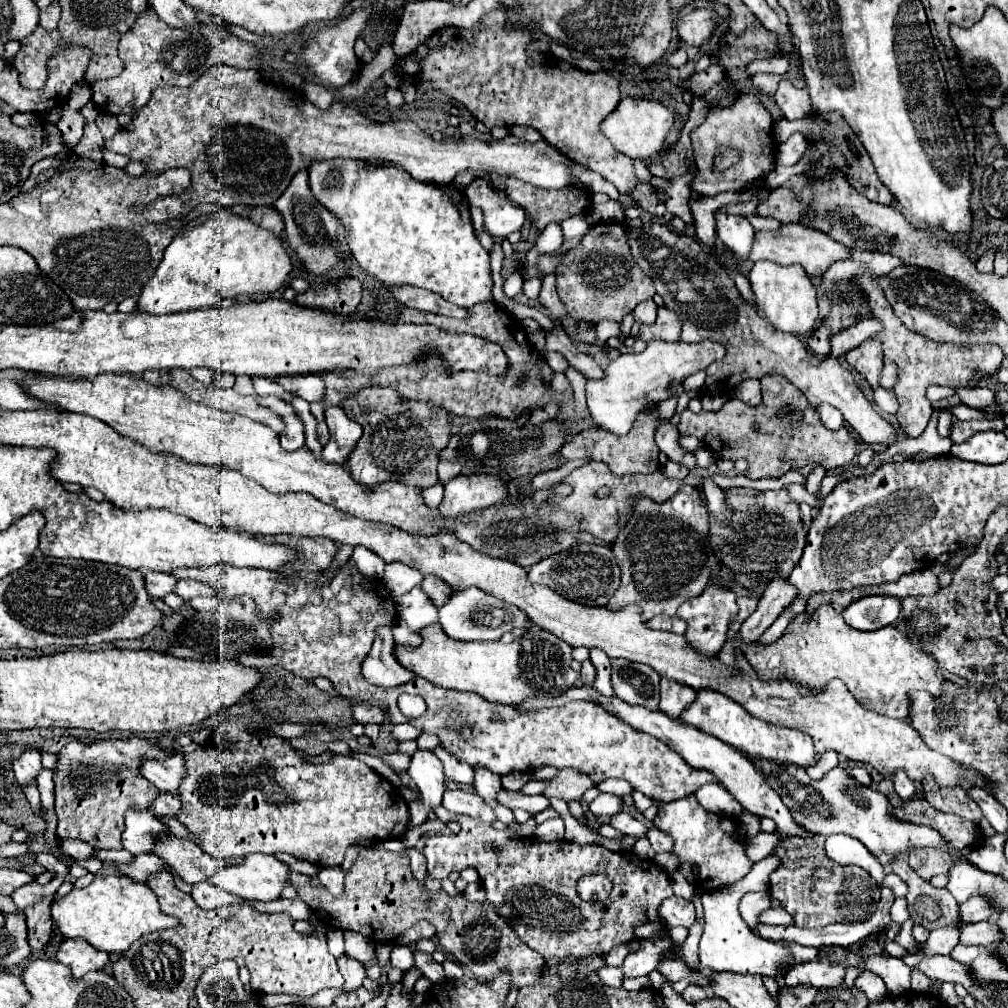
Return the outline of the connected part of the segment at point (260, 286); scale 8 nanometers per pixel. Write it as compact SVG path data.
M218 210L214 216L206 218L202 224L188 224L182 228L170 246L164 250L164 258L156 270L156 274L146 282L140 298L138 310L148 314L174 314L198 308L212 308L222 298L234 296L256 296L256 294L274 294L286 280L292 270L292 262L284 250L280 238L274 238L268 230L252 224L248 218L236 216L230 210Z

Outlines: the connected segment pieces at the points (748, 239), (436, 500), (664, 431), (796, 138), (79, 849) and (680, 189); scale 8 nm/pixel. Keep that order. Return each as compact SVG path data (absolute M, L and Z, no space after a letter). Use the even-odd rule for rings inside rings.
M716 214L716 230L720 242L740 260L748 260L752 244L754 244L754 234L756 230L744 216L734 216L734 214Z
M438 482L438 484L434 484L432 488L426 488L426 490L422 492L422 496L424 496L426 506L432 508L432 510L436 510L436 508L440 506L440 502L442 502L442 484Z
M670 422L658 424L656 444L658 444L660 452L664 452L668 456L668 460L686 466L690 472L696 468L696 456L680 446L680 432L674 424L670 424Z
M794 132L786 142L782 142L778 146L778 160L780 160L780 164L794 166L802 158L806 148L808 148L806 138L800 132Z
M62 840L62 852L70 854L76 860L90 860L94 858L94 848L80 840Z
M688 172L688 174L680 176L680 178L672 178L672 180L652 178L650 184L654 188L658 188L660 192L664 192L664 196L666 196L664 204L666 204L668 212L682 218L688 226L694 226L694 216L690 212L688 198L686 198L686 190L690 190L690 180L692 180L692 174Z

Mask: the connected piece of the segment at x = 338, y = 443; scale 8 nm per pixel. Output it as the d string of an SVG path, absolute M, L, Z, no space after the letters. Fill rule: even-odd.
M326 406L326 424L330 428L330 442L322 450L322 458L346 466L346 456L352 454L354 444L362 436L362 426L348 418L340 406Z

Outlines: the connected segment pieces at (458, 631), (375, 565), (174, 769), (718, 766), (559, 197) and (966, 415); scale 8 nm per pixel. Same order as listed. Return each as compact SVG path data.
M474 586L466 590L456 590L444 606L438 608L442 630L454 640L498 640L504 632L518 626L532 626L526 614L514 604L506 604Z
M358 546L358 548L354 548L352 560L354 560L354 564L356 564L356 568L358 568L360 574L364 574L368 578L382 578L386 564L374 552Z
M174 754L174 758L168 760L144 760L140 774L148 778L160 792L178 796L182 780L186 778L184 756Z
M572 686L570 690L566 690L562 696L558 698L530 698L526 702L520 704L520 708L524 710L532 710L532 708L550 708L550 706L564 706L568 704L570 700L588 700L588 702L596 702L600 706L604 706L610 714L622 718L626 724L634 726L634 730L642 730L644 734L652 734L654 738L662 740L666 746L670 746L674 752L678 752L692 768L696 770L706 770L710 774L714 774L722 784L724 788L742 804L744 810L752 812L752 814L758 814L758 816L766 816L766 818L772 818L776 822L776 832L766 833L763 832L762 837L759 837L759 833L752 838L749 838L745 844L746 855L754 863L759 862L762 858L766 858L774 846L778 846L778 842L782 842L782 838L786 836L810 836L806 834L806 830L802 830L790 816L788 808L782 804L780 796L768 786L764 774L758 770L758 766L746 756L742 754L740 750L734 750L734 746L726 746L726 742L718 742L718 738L712 738L708 734L702 734L698 732L694 726L686 726L684 722L680 720L672 720L668 718L666 714L662 714L660 710L648 710L644 706L632 706L616 696L612 698L606 698L602 696L598 690L592 690L592 688L578 688L578 686Z
M508 178L506 194L532 216L538 230L544 230L552 222L562 224L566 218L584 214L590 208L588 192L578 186L568 186L566 190L542 190L524 184L522 180Z
M956 404L956 406L948 406L948 410L958 418L958 420L974 420L974 418L986 418L992 414L986 414L984 410L976 410L976 408L968 408L966 404Z

